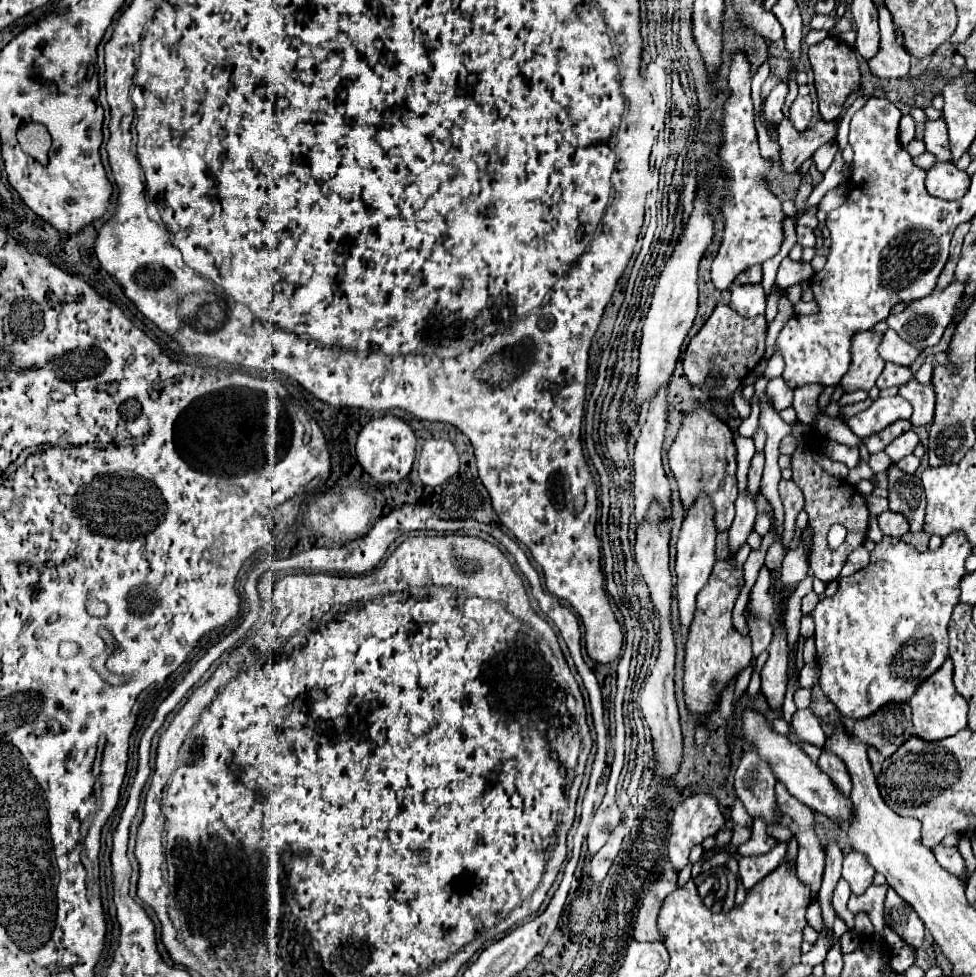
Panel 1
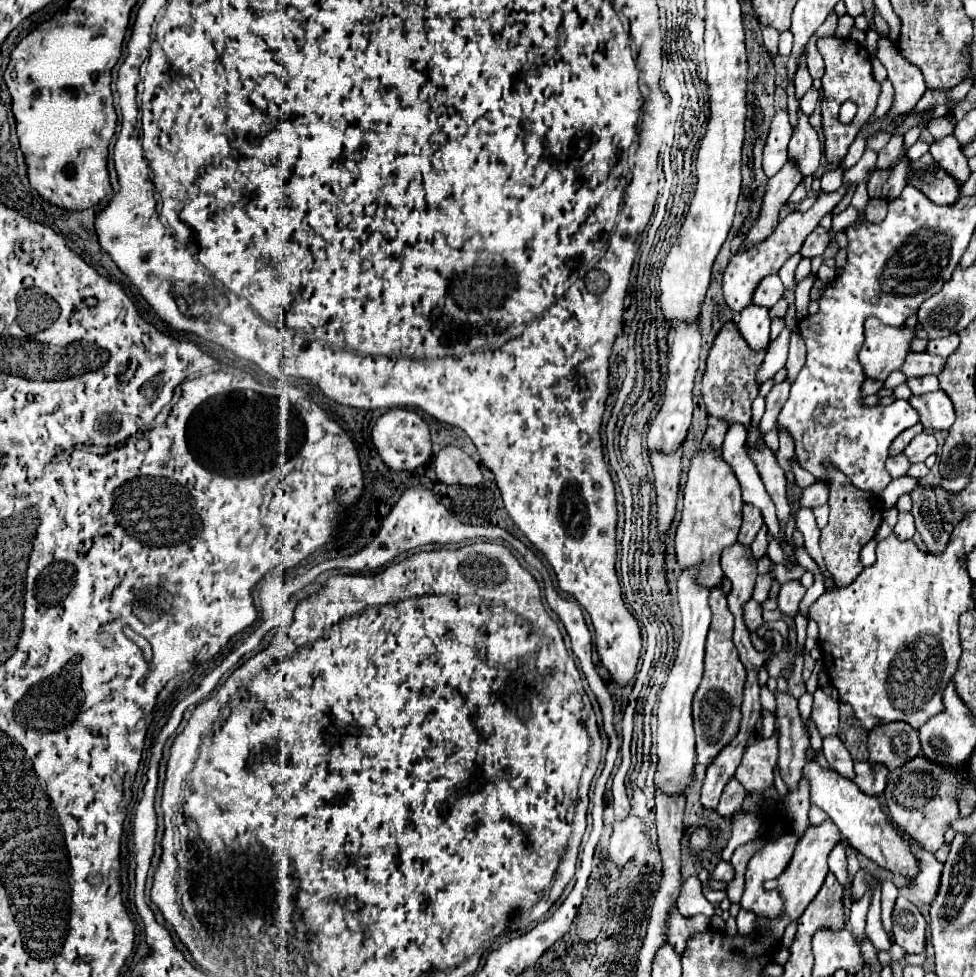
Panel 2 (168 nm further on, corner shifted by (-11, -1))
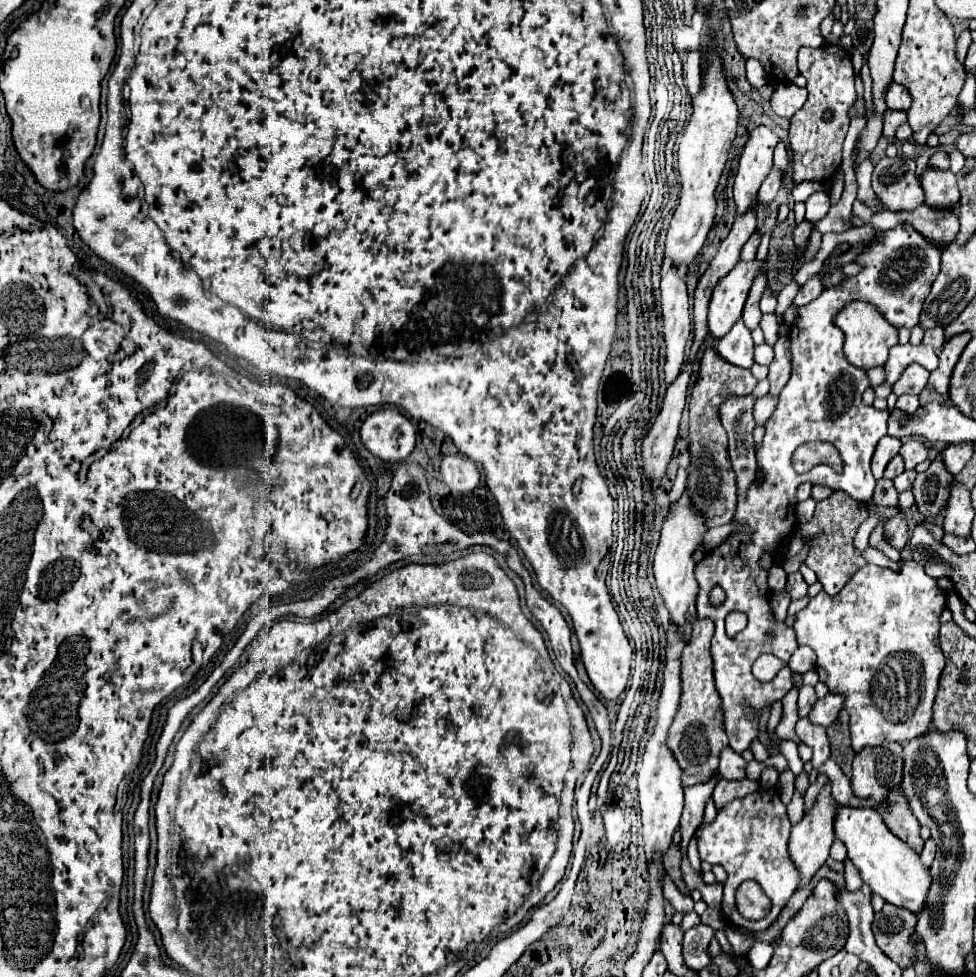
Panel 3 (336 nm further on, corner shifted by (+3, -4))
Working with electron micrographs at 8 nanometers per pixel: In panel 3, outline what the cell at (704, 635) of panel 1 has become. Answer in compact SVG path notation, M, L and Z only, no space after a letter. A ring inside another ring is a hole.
M696 619L692 623L690 641L682 651L682 701L674 723L668 733L668 745L682 769L682 785L694 785L706 781L710 773L716 773L722 749L728 745L722 715L722 697L714 685L714 663L710 655L710 639L714 623L710 619Z

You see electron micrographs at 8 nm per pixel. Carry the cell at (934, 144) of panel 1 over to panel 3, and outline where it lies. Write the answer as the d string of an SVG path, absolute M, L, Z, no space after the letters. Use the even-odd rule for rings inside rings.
M926 165L922 173L922 187L926 189L926 205L936 209L954 207L960 199L956 175L950 169L942 171L932 165Z

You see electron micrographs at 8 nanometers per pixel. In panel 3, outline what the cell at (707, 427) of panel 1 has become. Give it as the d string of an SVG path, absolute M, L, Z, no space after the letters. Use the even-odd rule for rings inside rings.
M684 491L684 495L670 507L670 513L662 525L658 549L654 555L654 577L658 583L658 591L664 597L664 603L670 611L672 621L680 625L680 629L686 633L686 639L690 635L690 621L696 619L698 581L694 577L694 569L696 569L694 553L702 545L706 531L708 531L706 517L694 505L690 505L688 493Z

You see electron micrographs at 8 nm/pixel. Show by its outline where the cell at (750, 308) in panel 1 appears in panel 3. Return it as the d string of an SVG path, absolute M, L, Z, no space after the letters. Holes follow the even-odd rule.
M736 321L732 325L732 329L716 341L716 351L720 353L720 357L724 357L726 361L738 365L738 367L752 367L754 365L754 343L752 343L752 335L750 329L744 325L744 321Z

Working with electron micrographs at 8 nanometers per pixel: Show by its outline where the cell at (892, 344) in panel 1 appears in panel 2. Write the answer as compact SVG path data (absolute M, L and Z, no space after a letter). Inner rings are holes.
M910 352L906 356L906 362L902 366L902 372L908 376L908 378L924 378L928 374L934 374L938 376L944 368L944 358L940 356L932 356L928 352Z

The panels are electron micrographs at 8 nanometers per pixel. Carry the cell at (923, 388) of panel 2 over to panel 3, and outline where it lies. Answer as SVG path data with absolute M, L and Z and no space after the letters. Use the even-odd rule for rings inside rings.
M900 395L896 407L902 409L904 413L914 413L914 411L920 407L920 403L918 403L918 395Z

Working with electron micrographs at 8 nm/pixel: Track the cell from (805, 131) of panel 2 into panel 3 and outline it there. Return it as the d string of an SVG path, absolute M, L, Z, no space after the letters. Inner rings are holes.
M772 169L770 175L764 179L757 194L757 200L766 205L776 197L778 189L782 183L782 171L780 169Z

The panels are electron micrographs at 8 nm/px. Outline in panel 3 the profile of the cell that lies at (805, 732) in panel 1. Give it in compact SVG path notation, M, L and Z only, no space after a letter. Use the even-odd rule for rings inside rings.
M828 693L824 699L818 699L818 701L812 705L812 709L810 709L810 713L808 713L808 719L810 719L814 725L828 727L828 725L836 719L836 715L838 715L840 709L842 709L842 697Z

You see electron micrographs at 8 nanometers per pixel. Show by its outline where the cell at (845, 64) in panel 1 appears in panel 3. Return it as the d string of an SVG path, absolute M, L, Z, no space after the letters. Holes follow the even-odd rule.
M824 45L824 47L818 47L818 49L802 47L798 51L798 69L800 69L800 75L804 75L806 81L808 81L808 85L806 85L808 99L806 99L804 107L790 119L790 145L796 153L794 155L794 183L800 183L800 181L826 181L838 171L840 161L842 161L842 143L844 143L844 137L846 137L848 125L850 125L850 109L856 103L854 67L852 67L848 51L844 47ZM828 109L834 111L834 119L830 123L826 123L822 119L824 111L828 111Z

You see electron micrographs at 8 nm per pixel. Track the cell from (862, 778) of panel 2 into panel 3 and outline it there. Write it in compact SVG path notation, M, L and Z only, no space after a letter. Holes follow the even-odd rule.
M830 759L828 765L822 767L818 773L828 775L830 785L832 785L832 797L836 799L838 805L848 805L848 807L874 807L872 801L866 801L866 799L860 799L860 797L854 795L852 785L850 785L850 779L842 773L842 769L836 765L834 759Z

